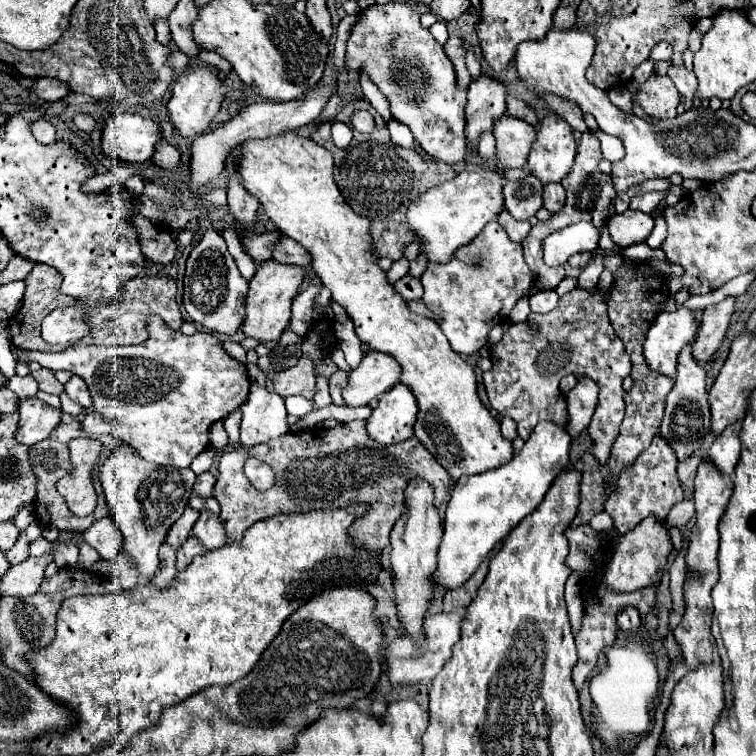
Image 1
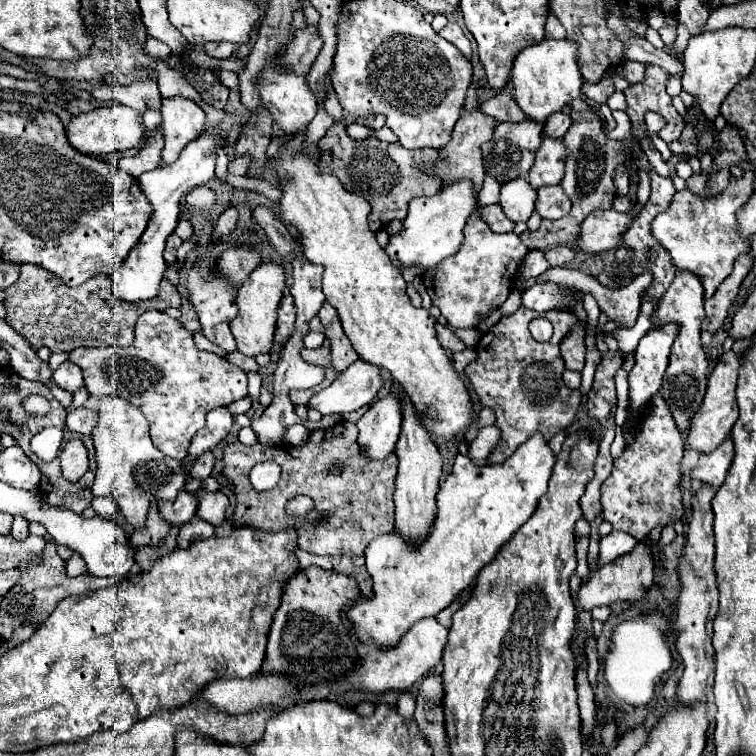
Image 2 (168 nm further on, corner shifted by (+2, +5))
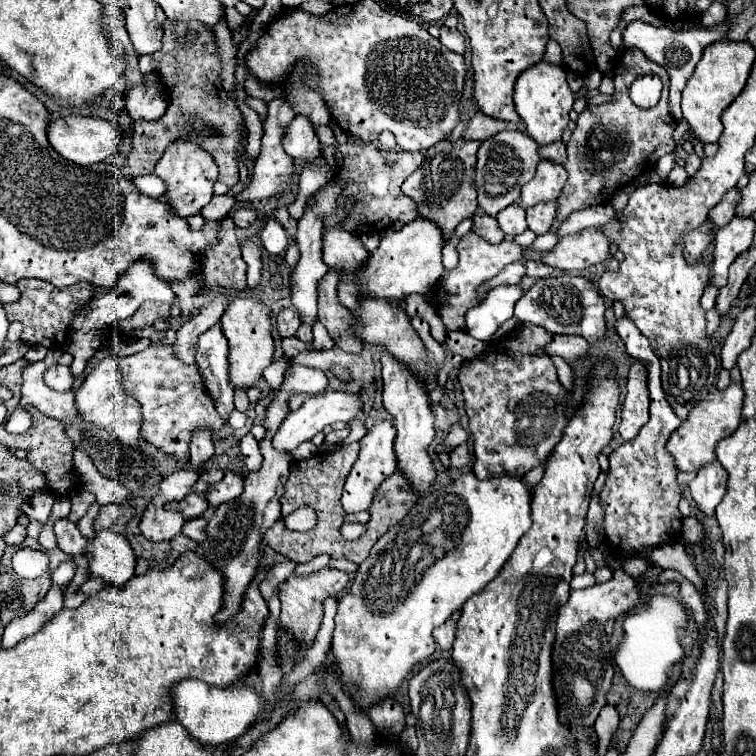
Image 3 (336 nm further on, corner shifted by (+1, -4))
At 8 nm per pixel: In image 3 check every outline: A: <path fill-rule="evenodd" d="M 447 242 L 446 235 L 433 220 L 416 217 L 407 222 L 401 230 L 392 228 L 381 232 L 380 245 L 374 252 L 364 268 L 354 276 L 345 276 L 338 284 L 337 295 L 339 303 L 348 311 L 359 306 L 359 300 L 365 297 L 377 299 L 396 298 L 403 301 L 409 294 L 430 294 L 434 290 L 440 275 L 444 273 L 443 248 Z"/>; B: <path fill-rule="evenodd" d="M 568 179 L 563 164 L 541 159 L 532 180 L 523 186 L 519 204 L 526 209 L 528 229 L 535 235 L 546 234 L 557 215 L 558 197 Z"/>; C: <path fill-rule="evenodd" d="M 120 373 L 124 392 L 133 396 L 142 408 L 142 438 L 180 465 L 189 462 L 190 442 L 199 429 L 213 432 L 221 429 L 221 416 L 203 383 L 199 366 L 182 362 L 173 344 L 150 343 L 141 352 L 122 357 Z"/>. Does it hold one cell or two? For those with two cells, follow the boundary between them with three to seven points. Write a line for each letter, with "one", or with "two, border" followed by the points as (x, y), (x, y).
A: one
B: two, border (556, 200), (542, 201), (526, 209)
C: one

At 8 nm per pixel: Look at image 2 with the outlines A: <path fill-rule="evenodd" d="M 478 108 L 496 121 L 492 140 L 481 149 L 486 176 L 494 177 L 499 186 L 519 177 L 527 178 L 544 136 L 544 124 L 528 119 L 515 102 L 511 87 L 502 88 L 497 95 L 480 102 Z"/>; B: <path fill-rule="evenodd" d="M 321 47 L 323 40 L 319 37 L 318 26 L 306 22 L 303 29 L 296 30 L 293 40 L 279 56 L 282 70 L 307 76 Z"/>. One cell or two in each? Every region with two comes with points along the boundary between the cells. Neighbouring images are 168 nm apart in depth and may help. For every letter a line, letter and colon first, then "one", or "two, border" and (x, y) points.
A: two, border (527, 119), (511, 121), (496, 122)
B: one

